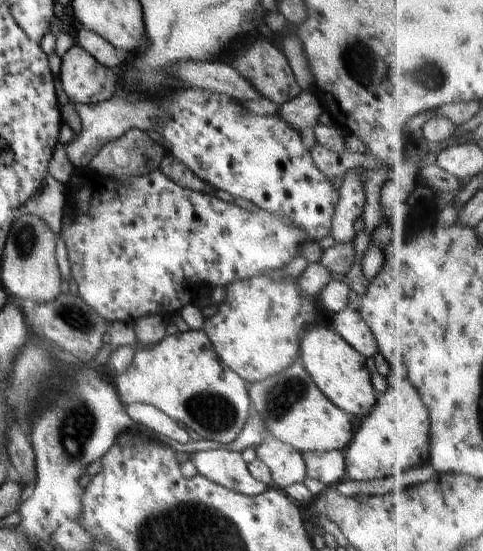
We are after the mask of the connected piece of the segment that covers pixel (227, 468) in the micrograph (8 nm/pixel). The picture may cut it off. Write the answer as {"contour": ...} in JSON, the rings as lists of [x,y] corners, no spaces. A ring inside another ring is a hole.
{"contour":[[[219,449],[194,451],[189,455],[198,475],[205,476],[228,490],[252,496],[267,489],[263,482],[250,474],[247,463],[239,452]]]}

